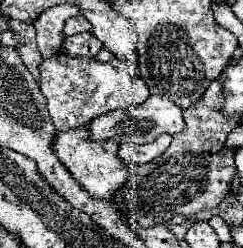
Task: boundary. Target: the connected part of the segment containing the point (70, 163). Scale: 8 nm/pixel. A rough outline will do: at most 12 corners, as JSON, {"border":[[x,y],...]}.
{"border":[[56,133],[54,153],[92,199],[112,203],[130,169],[112,139]]}

